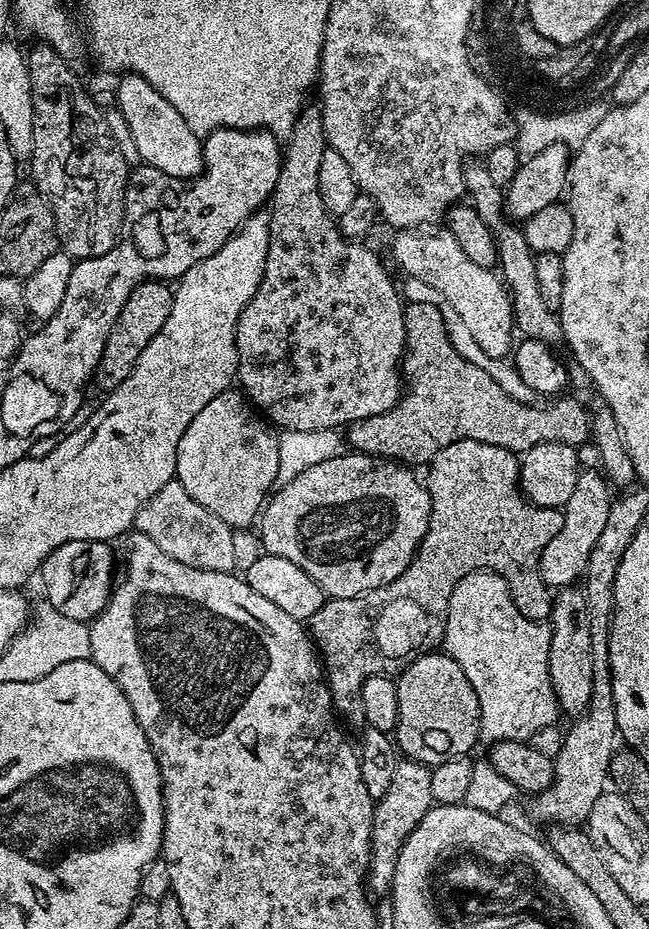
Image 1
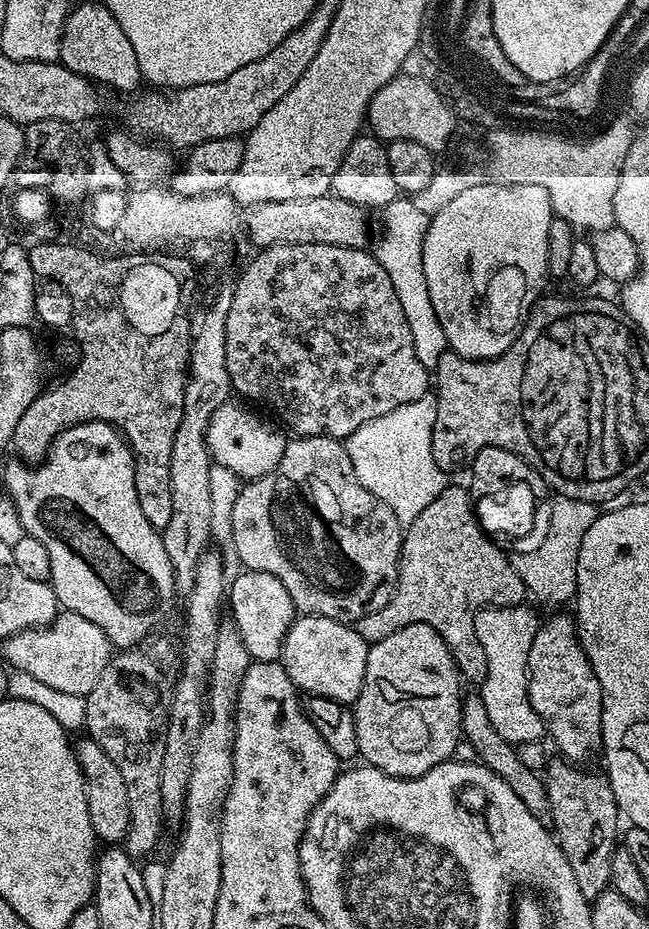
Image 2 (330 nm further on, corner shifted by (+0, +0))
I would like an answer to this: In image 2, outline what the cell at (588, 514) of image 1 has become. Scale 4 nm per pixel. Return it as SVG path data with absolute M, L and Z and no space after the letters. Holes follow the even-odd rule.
M571 615L552 616L541 623L534 634L534 642L530 642L528 655L528 697L534 710L541 716L546 725L547 735L552 735L556 748L565 761L584 766L587 760L601 755L604 739L602 738L602 686L598 686L598 678L584 653L584 647L576 636L576 621Z

